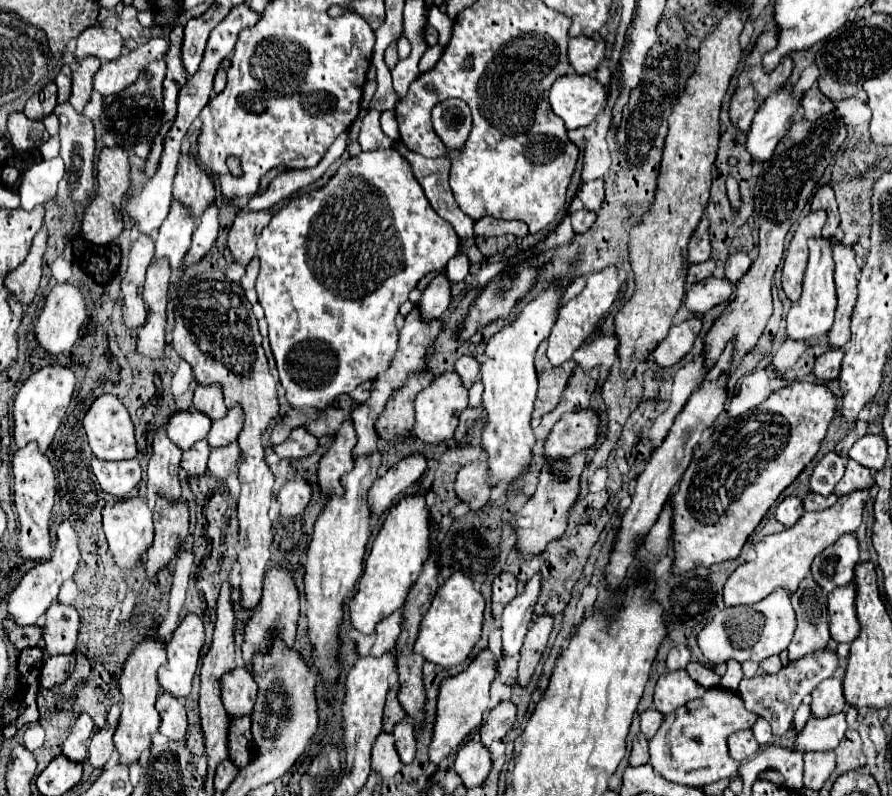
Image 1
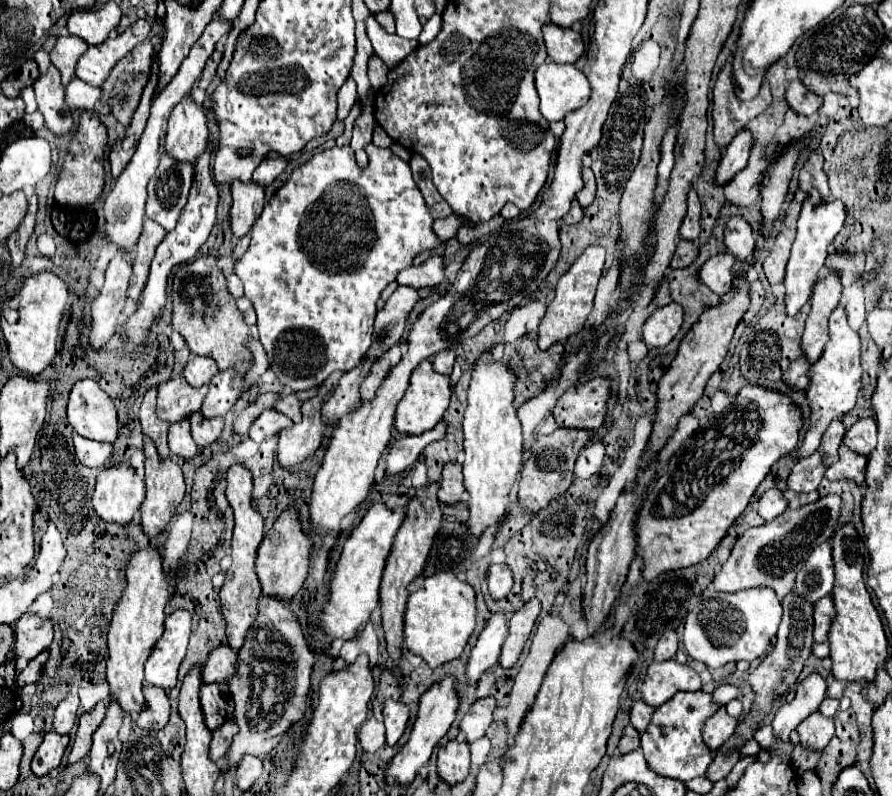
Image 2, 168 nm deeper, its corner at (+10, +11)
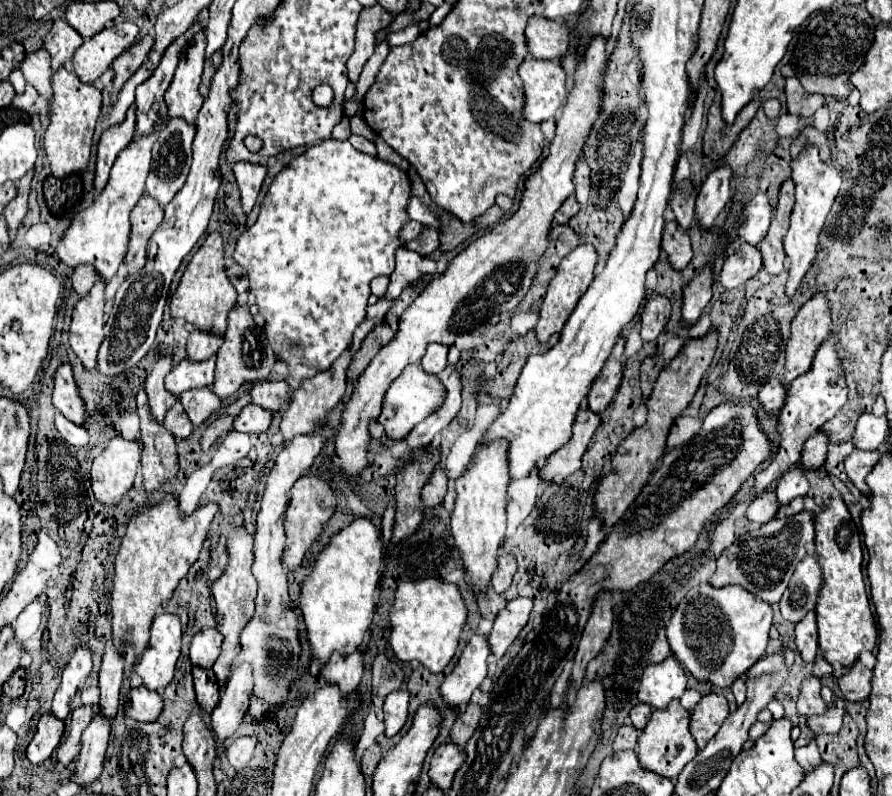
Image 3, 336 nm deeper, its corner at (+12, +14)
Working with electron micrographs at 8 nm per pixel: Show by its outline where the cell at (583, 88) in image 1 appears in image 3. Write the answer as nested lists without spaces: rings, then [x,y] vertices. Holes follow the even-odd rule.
[[[527,56],[519,66],[519,76],[525,84],[525,110],[531,122],[555,118],[555,112],[567,98],[567,74],[561,62],[537,60]]]

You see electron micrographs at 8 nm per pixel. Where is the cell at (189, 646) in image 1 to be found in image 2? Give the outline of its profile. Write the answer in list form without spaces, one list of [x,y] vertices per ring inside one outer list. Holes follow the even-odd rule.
[[[175,611],[165,617],[165,633],[153,645],[145,663],[145,681],[149,685],[171,689],[177,683],[177,671],[185,657],[191,635],[191,613]]]

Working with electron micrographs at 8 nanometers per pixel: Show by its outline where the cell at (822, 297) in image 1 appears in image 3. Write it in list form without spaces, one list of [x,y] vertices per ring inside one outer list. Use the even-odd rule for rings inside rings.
[[[807,146],[797,162],[791,162],[793,168],[793,180],[795,180],[795,206],[793,206],[793,214],[791,214],[791,228],[783,240],[785,246],[785,254],[789,258],[789,280],[785,286],[785,294],[789,298],[793,298],[797,294],[797,288],[801,286],[801,280],[805,278],[805,274],[811,270],[815,258],[817,258],[817,250],[819,250],[819,236],[821,230],[825,226],[827,214],[831,212],[831,206],[839,194],[841,188],[841,172],[835,170],[833,166],[827,166],[819,160],[817,148],[815,146]]]

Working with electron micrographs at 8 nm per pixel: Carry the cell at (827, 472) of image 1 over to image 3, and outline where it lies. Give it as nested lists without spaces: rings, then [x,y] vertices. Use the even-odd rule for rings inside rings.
[[[797,464],[787,474],[783,474],[783,478],[779,478],[775,494],[781,504],[789,504],[793,498],[805,496],[807,490],[809,490],[809,480],[805,476],[803,466]]]

